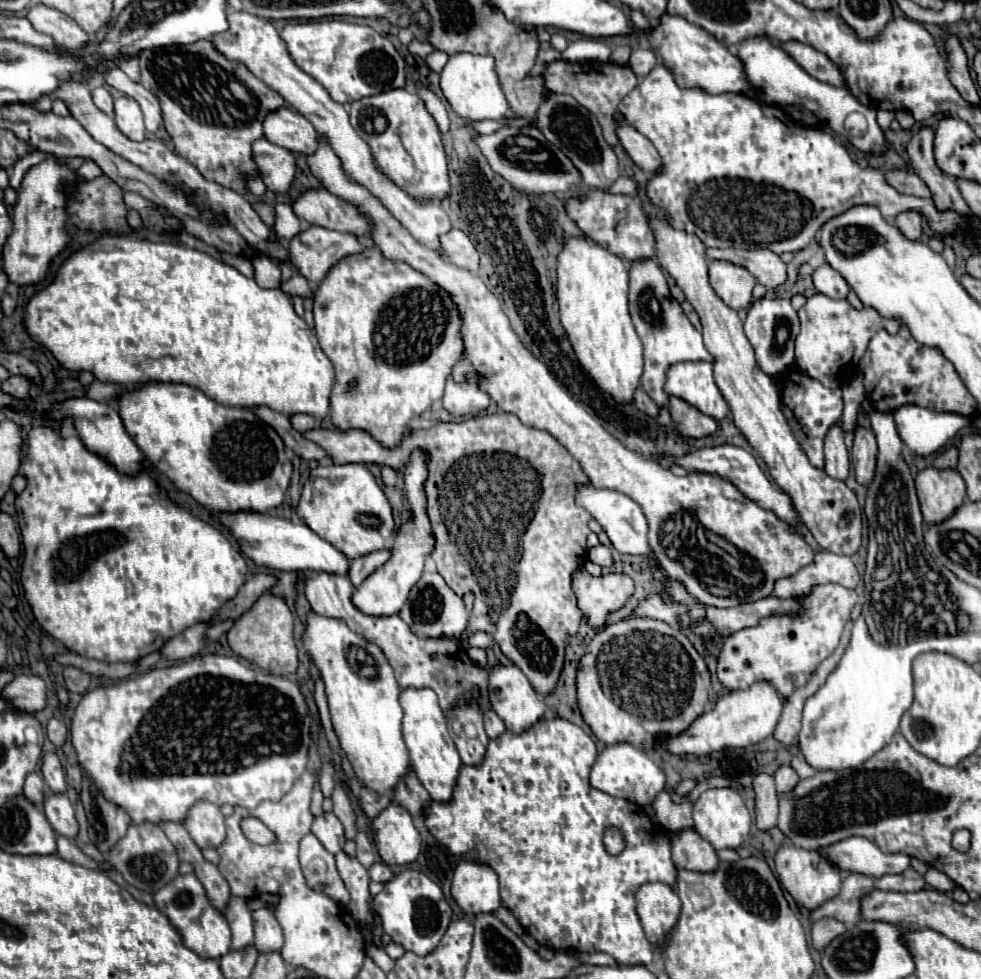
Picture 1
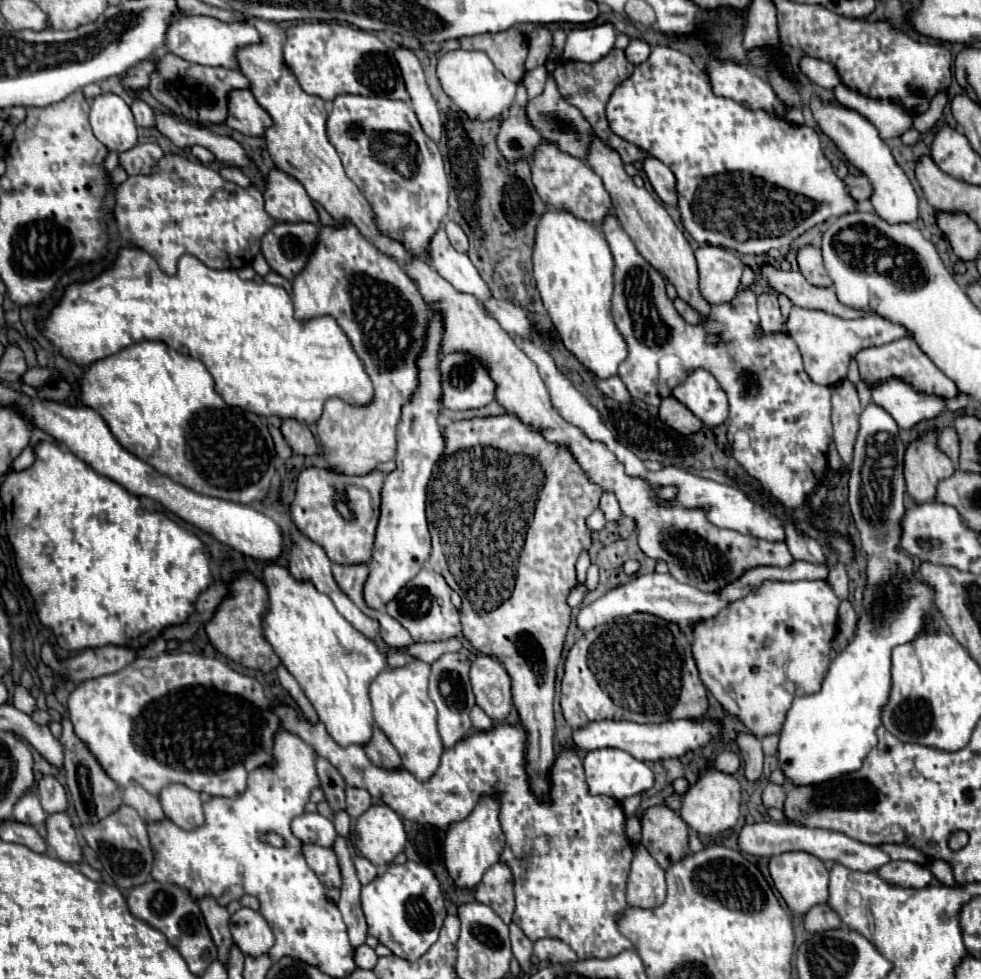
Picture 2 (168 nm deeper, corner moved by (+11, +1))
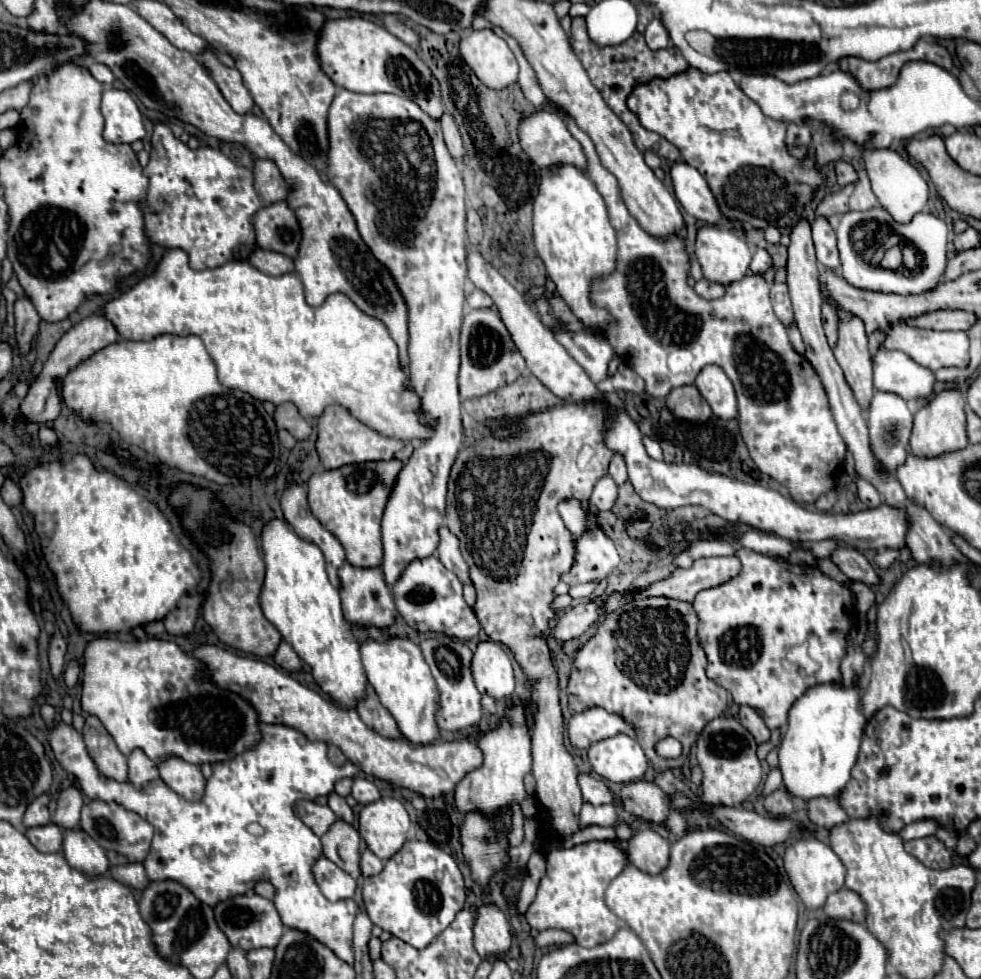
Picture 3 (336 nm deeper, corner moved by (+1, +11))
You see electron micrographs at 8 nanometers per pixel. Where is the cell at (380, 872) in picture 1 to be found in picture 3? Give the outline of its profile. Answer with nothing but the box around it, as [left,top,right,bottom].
[361,850,383,878]

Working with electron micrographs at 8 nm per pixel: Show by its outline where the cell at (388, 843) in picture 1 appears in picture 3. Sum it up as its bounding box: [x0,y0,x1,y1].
[359,798,409,860]

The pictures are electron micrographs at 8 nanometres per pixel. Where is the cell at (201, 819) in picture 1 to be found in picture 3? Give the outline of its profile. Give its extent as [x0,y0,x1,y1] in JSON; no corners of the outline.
[157,758,205,802]

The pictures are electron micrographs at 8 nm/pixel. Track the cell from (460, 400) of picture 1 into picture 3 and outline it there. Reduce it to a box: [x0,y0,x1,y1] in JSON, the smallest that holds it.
[459,308,525,398]

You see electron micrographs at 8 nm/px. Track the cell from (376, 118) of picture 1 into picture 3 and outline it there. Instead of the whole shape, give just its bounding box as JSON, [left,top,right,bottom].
[327,90,467,586]

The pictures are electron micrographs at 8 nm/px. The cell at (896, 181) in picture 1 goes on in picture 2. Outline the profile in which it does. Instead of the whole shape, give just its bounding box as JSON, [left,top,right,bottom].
[845,174,873,202]

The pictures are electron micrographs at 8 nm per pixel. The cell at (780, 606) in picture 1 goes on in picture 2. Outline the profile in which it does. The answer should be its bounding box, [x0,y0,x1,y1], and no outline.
[577,574,731,636]

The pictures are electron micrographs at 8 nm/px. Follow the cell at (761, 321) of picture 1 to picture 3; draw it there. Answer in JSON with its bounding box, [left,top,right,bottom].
[771,284,793,326]

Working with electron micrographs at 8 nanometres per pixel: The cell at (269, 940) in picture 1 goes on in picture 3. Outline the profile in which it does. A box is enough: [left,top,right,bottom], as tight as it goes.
[215,896,283,950]

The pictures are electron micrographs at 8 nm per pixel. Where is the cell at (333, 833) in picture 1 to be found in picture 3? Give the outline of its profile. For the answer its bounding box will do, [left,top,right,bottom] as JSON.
[299,800,337,836]

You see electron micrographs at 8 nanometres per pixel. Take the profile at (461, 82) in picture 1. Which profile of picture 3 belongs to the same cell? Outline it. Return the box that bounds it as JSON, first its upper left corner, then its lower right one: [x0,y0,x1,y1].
[461,30,517,90]

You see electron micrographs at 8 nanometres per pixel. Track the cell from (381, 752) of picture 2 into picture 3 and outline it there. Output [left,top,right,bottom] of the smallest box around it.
[357,684,399,738]

